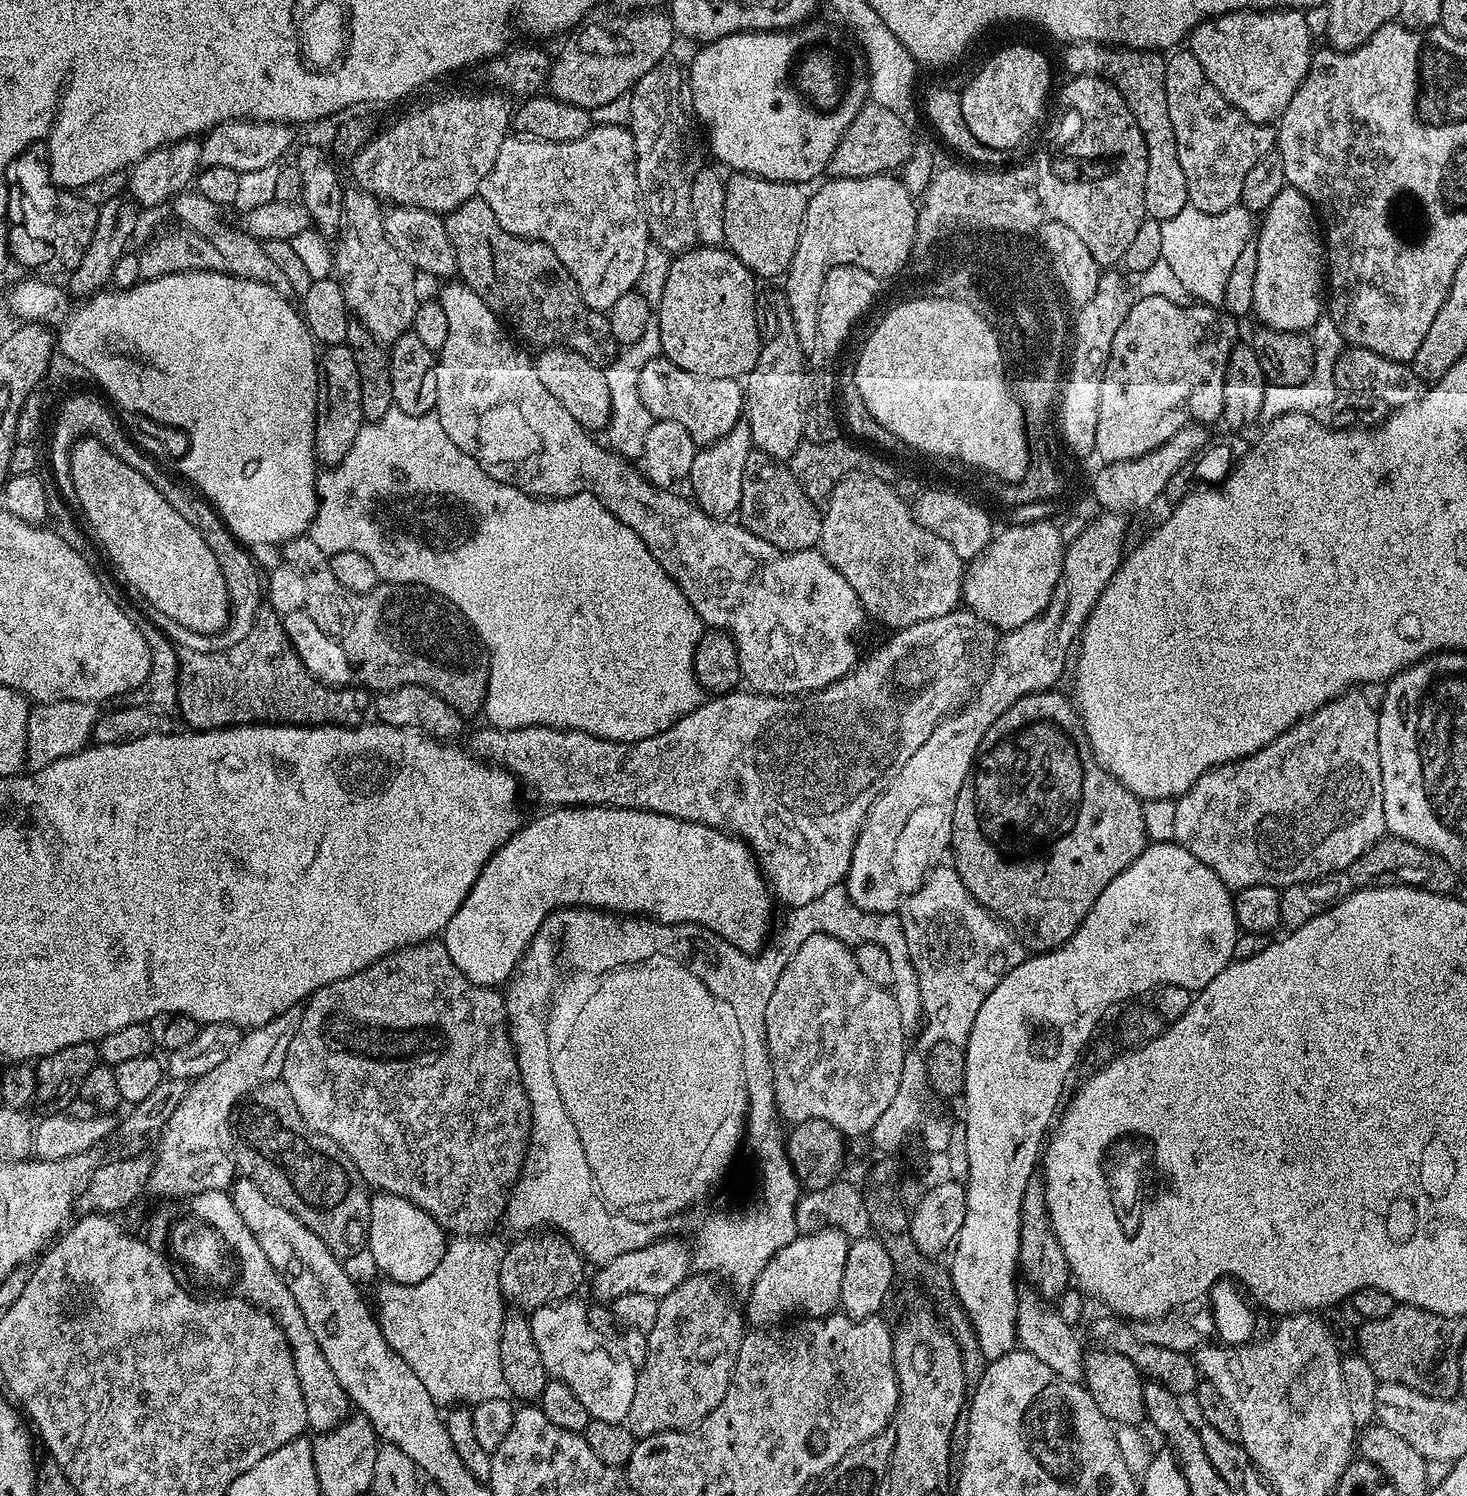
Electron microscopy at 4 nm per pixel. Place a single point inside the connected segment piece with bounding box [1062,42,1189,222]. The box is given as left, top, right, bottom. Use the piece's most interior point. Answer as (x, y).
(1139, 75)

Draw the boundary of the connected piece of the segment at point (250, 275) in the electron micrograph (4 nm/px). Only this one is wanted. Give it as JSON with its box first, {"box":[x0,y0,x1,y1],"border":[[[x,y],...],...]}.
{"box":[171,190,292,294],"border":[[[185,190],[180,195],[172,197],[171,208],[183,227],[206,238],[206,242],[212,243],[222,253],[225,272],[243,280],[257,280],[263,284],[269,284],[274,290],[285,294],[292,292],[290,282],[286,282],[286,274],[282,274],[282,266],[278,266],[278,262],[274,262],[274,258],[266,254],[261,241],[243,232],[235,223],[223,224],[220,221],[221,205],[210,202],[210,198],[202,198],[202,194],[198,191]]]}

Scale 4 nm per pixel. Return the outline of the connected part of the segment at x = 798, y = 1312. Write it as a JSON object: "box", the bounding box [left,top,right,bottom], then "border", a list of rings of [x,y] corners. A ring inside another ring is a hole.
{"box":[746,1228,850,1326],"border":[[[823,1228],[820,1232],[810,1232],[797,1235],[794,1242],[790,1242],[758,1274],[752,1284],[751,1292],[747,1293],[748,1308],[746,1320],[752,1326],[780,1326],[793,1318],[811,1318],[813,1316],[830,1316],[837,1311],[842,1290],[842,1270],[846,1270],[846,1254],[850,1238],[845,1232],[837,1228]]]}

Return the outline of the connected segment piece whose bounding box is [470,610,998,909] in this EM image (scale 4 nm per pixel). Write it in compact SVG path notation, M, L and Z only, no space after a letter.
M957 610L950 614L942 614L942 618L926 618L926 622L918 622L914 626L906 626L905 628L893 631L892 636L884 645L881 646L877 652L872 652L868 657L861 659L857 663L856 667L851 668L842 678L838 678L830 686L825 688L819 688L817 692L810 692L807 694L801 694L798 696L767 696L761 692L753 692L751 690L733 690L725 692L723 694L713 695L711 698L705 699L703 704L699 704L690 714L686 714L678 722L674 722L674 726L670 726L666 730L662 730L662 734L654 734L650 738L642 738L638 742L614 742L613 740L603 740L598 738L594 734L586 734L580 732L577 728L547 728L546 726L530 726L529 728L515 728L509 732L504 728L493 728L491 726L484 726L481 732L476 732L472 736L472 745L470 745L471 751L475 753L479 759L485 762L491 762L497 766L503 766L516 777L517 781L521 785L524 784L537 796L540 800L545 800L545 805L548 806L607 806L609 808L637 808L638 810L646 810L647 812L657 812L658 814L666 814L667 816L673 816L674 818L682 818L683 820L689 820L690 822L698 822L699 824L705 824L711 828L722 828L726 832L731 832L740 837L749 848L752 849L761 869L763 875L766 877L767 883L770 885L770 892L777 901L780 900L784 904L788 904L789 909L801 908L806 906L806 902L814 902L814 898L822 898L822 894L826 894L826 890L835 888L845 883L848 871L850 870L850 858L852 857L852 851L856 845L856 839L860 833L861 826L864 825L864 819L866 814L870 810L870 806L879 798L886 786L890 786L890 782L894 782L894 778L898 774L898 770L902 770L902 766L906 766L906 761L913 756L914 750L918 750L918 746L922 746L922 742L926 742L926 738L930 738L930 734L934 734L934 726L938 726L938 722L943 720L945 716L949 715L953 710L959 709L961 705L965 703L975 693L978 685L983 681L984 677L988 675L988 669L992 666L992 657L996 655L996 646L998 643L997 629L993 628L990 622L986 622L982 618L978 618L972 612L967 610Z

